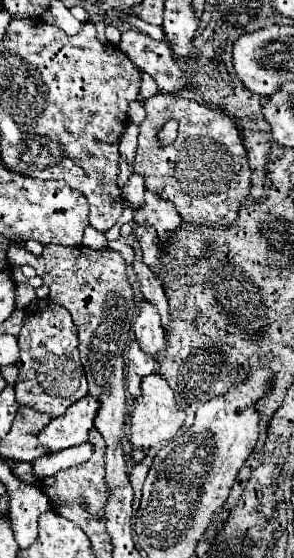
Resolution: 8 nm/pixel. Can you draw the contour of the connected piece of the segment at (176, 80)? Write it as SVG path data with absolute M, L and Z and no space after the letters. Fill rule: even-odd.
M129 30L121 34L119 48L147 74L151 74L159 86L159 92L175 92L187 84L185 70L173 58L173 52L165 40L153 40L151 36Z

